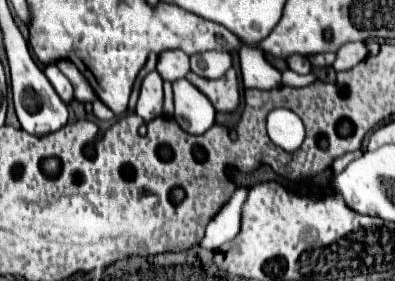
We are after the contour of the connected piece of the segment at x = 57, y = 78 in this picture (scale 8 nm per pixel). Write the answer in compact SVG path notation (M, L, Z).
M48 65L46 75L48 75L48 81L52 83L52 87L54 87L60 99L64 103L70 103L74 99L74 91L72 91L72 83L68 81L68 77L64 77L56 65Z

